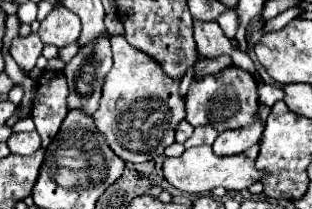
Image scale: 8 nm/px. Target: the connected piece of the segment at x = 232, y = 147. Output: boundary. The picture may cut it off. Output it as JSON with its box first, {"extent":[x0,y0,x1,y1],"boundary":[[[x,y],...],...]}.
{"extent":[214,111,264,155],"boundary":[[[258,111],[254,115],[252,125],[240,127],[240,129],[230,129],[230,131],[222,131],[218,135],[218,139],[214,141],[214,151],[218,155],[234,155],[234,153],[244,153],[248,147],[252,147],[254,143],[260,141],[264,131],[264,125],[258,119]]]}

